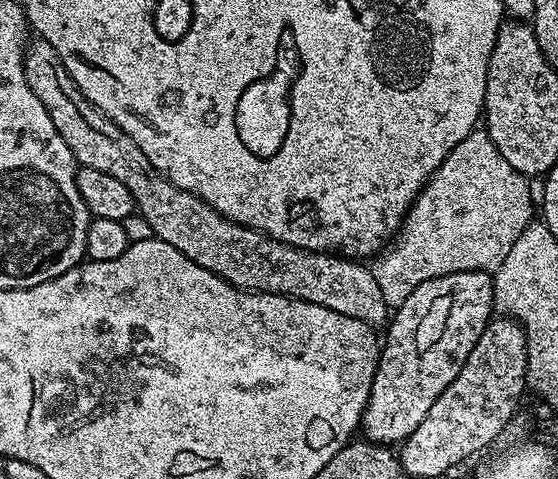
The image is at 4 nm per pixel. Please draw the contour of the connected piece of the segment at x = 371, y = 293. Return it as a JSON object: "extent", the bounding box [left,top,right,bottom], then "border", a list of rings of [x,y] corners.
{"extent":[24,36,388,328],"border":[[[34,36],[29,39],[24,60],[24,76],[28,80],[28,88],[36,92],[40,104],[52,116],[52,124],[56,124],[56,132],[64,136],[64,144],[72,148],[72,156],[79,167],[87,166],[105,172],[132,192],[137,213],[142,213],[146,226],[153,237],[164,240],[164,244],[172,244],[176,252],[184,252],[192,264],[200,264],[200,268],[208,268],[216,276],[228,280],[241,290],[252,290],[255,294],[282,294],[286,298],[304,300],[308,304],[320,304],[320,308],[332,308],[332,312],[340,312],[340,316],[352,316],[352,320],[360,320],[375,328],[382,328],[388,322],[388,307],[384,300],[384,292],[380,292],[380,284],[376,284],[376,276],[372,276],[369,265],[352,258],[343,258],[340,254],[332,254],[324,250],[305,250],[292,244],[284,244],[272,236],[247,226],[236,224],[223,218],[216,208],[212,208],[200,196],[192,196],[192,192],[184,192],[184,188],[176,188],[158,171],[152,168],[152,160],[140,152],[136,140],[128,136],[107,114],[100,112],[76,88],[72,76],[68,76],[68,68],[56,56],[56,48],[48,44],[48,40]]]}

